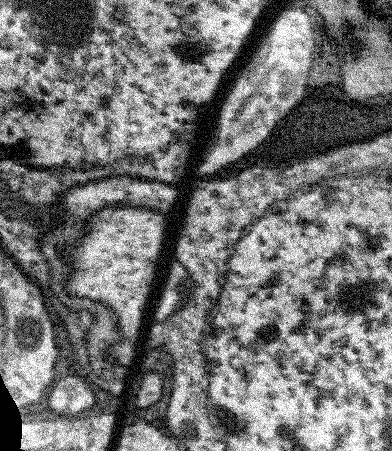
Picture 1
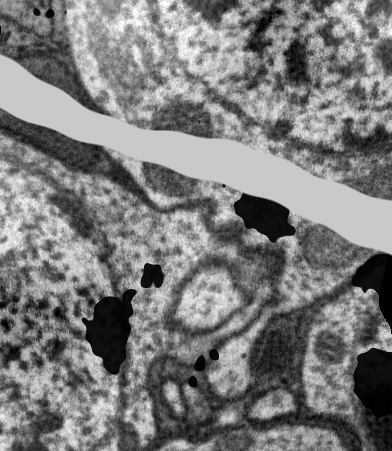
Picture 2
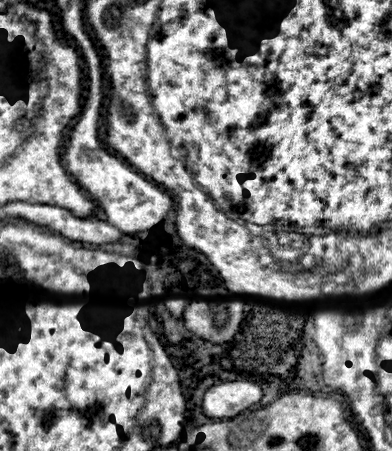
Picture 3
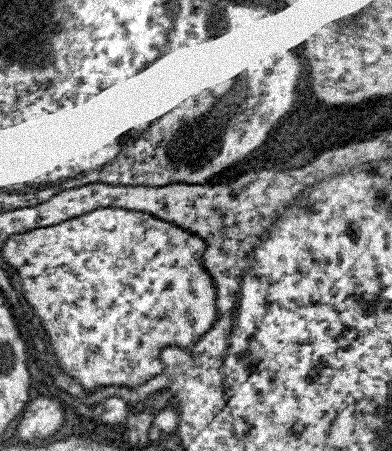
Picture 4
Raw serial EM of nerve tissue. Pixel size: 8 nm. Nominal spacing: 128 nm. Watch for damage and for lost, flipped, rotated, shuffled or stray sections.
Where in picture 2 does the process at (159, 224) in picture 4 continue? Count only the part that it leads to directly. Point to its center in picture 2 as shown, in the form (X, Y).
(207, 300)

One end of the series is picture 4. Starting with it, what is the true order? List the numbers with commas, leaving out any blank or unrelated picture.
4, 1, 2, 3

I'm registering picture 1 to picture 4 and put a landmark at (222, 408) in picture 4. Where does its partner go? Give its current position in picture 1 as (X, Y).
(207, 395)

